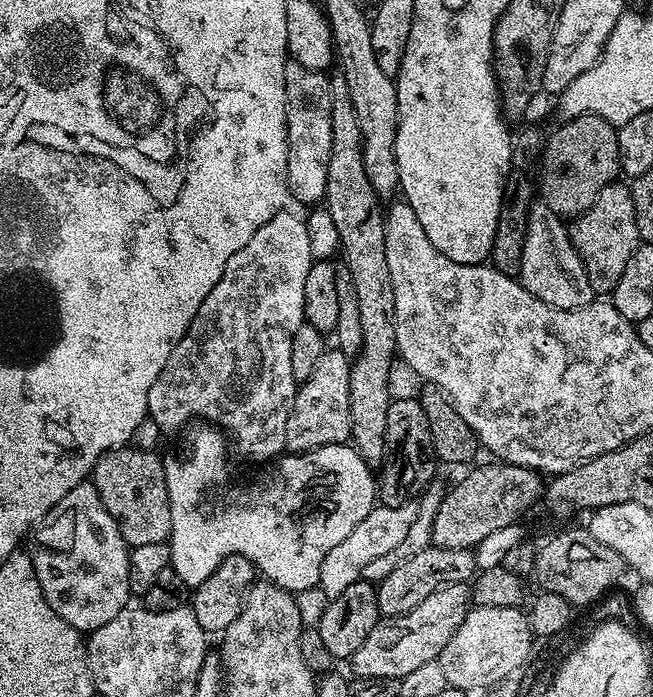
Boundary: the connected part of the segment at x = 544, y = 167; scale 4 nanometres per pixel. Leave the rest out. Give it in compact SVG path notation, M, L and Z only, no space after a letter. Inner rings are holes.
M573 116L563 123L544 141L538 160L538 196L554 214L575 218L594 206L594 198L598 198L602 186L613 183L621 175L620 138L617 125L601 116Z

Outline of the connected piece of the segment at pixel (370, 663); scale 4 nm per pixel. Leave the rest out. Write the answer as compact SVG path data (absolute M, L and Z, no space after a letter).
M467 583L451 584L445 588L434 590L430 598L422 598L414 610L404 612L400 616L381 618L366 634L366 642L358 646L358 650L350 657L350 665L360 678L386 678L401 680L418 666L426 666L426 662L439 660L446 642L458 630L458 626L466 618L470 607L470 588Z

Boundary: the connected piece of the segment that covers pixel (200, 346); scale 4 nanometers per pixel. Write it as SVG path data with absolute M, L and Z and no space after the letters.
M291 210L274 214L266 226L259 228L254 238L229 258L218 286L206 294L206 302L198 306L198 314L194 314L178 346L174 346L154 386L150 386L150 420L164 432L176 432L191 420L211 422L225 433L237 432L244 436L244 445L240 448L242 455L268 461L279 457L285 451L286 418L290 418L298 387L294 370L290 370L290 342L294 330L305 323L306 274L310 274L313 262L312 236Z

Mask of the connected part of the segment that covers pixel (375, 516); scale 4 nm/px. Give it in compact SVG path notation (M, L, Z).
M412 502L397 508L374 506L370 514L366 514L366 518L362 518L362 522L358 522L358 526L354 526L354 530L346 534L344 541L338 542L338 546L334 546L334 550L330 550L330 554L326 554L326 558L322 561L322 574L318 587L325 597L337 596L342 594L342 590L354 586L354 582L361 579L362 569L369 562L374 562L374 558L382 558L382 554L394 550L394 546L401 544L410 526L414 526L416 510L417 505Z

